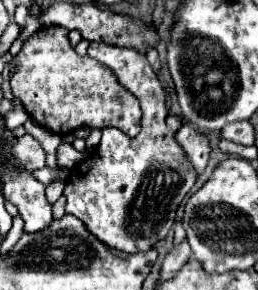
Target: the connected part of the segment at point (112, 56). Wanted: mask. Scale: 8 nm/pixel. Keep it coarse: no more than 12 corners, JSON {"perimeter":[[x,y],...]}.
{"perimeter":[[89,44],[139,100],[137,138],[103,128],[65,212],[113,250],[171,232],[197,172],[165,90],[131,48]]}

